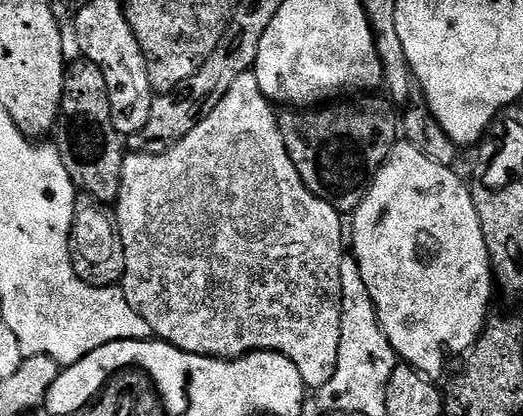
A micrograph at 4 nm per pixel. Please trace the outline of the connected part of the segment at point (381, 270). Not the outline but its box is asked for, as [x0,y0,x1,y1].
[349,142,493,381]

